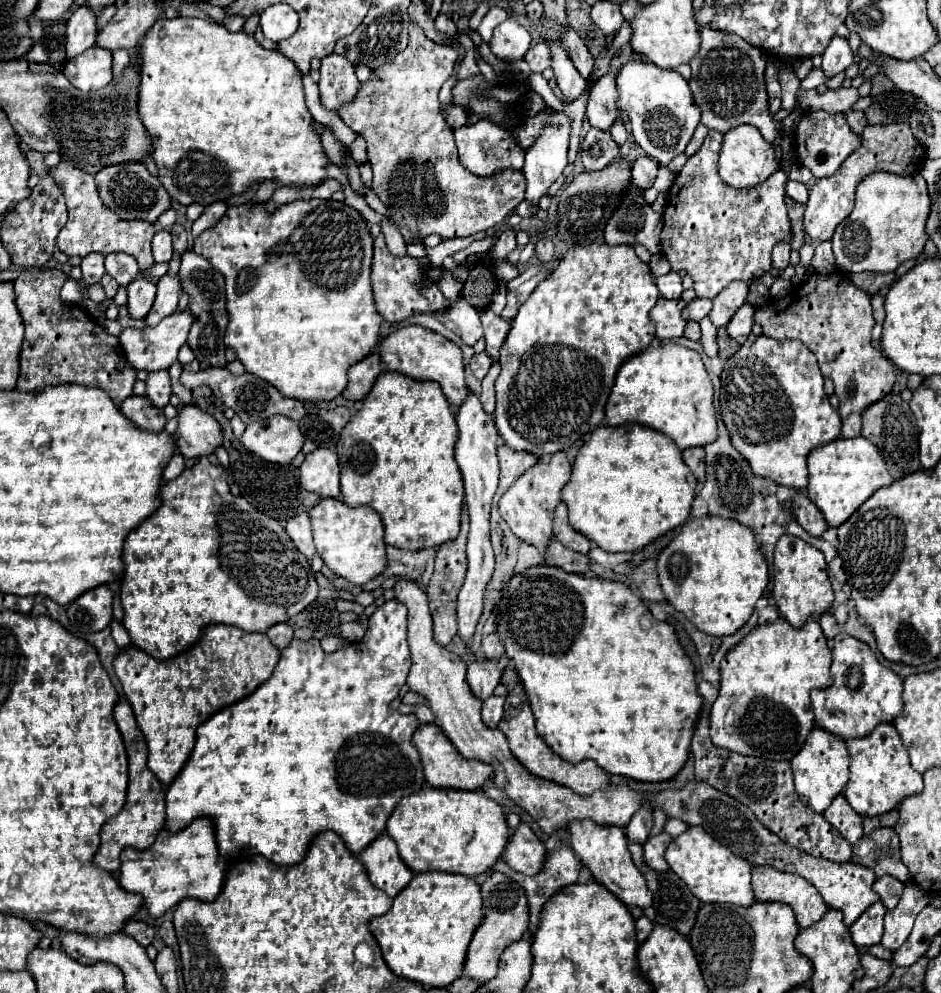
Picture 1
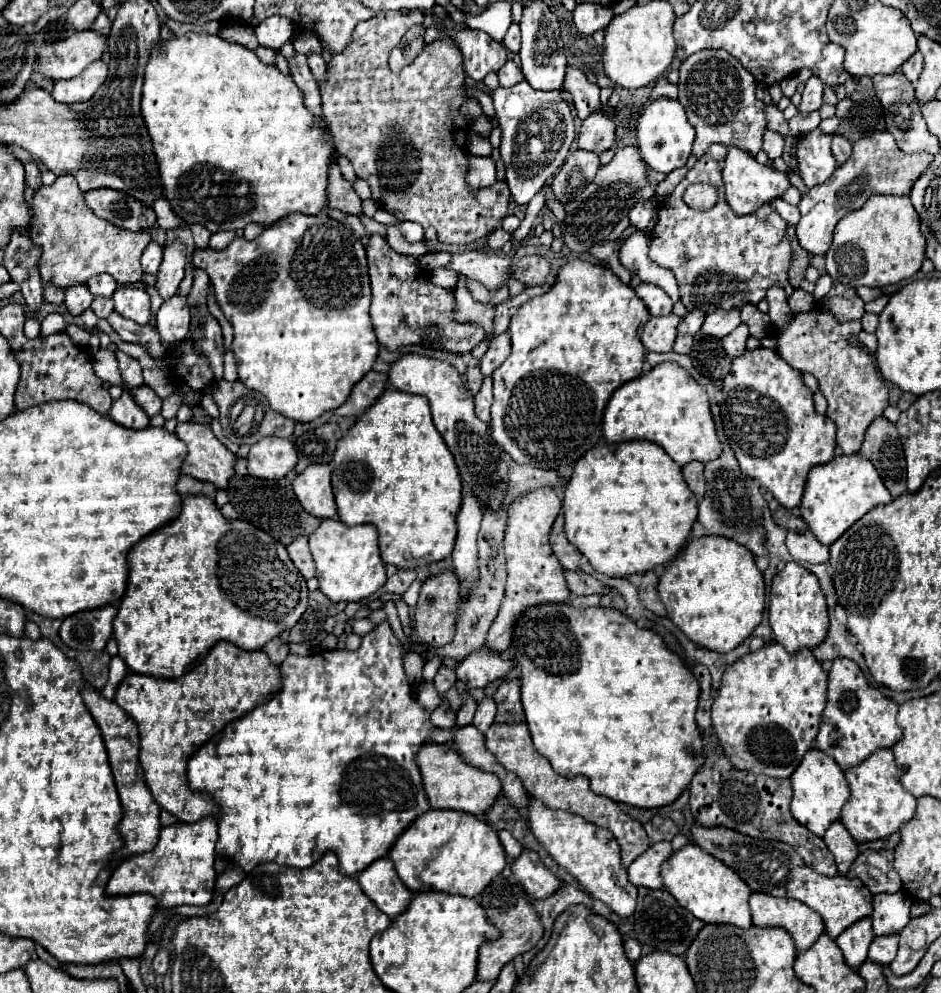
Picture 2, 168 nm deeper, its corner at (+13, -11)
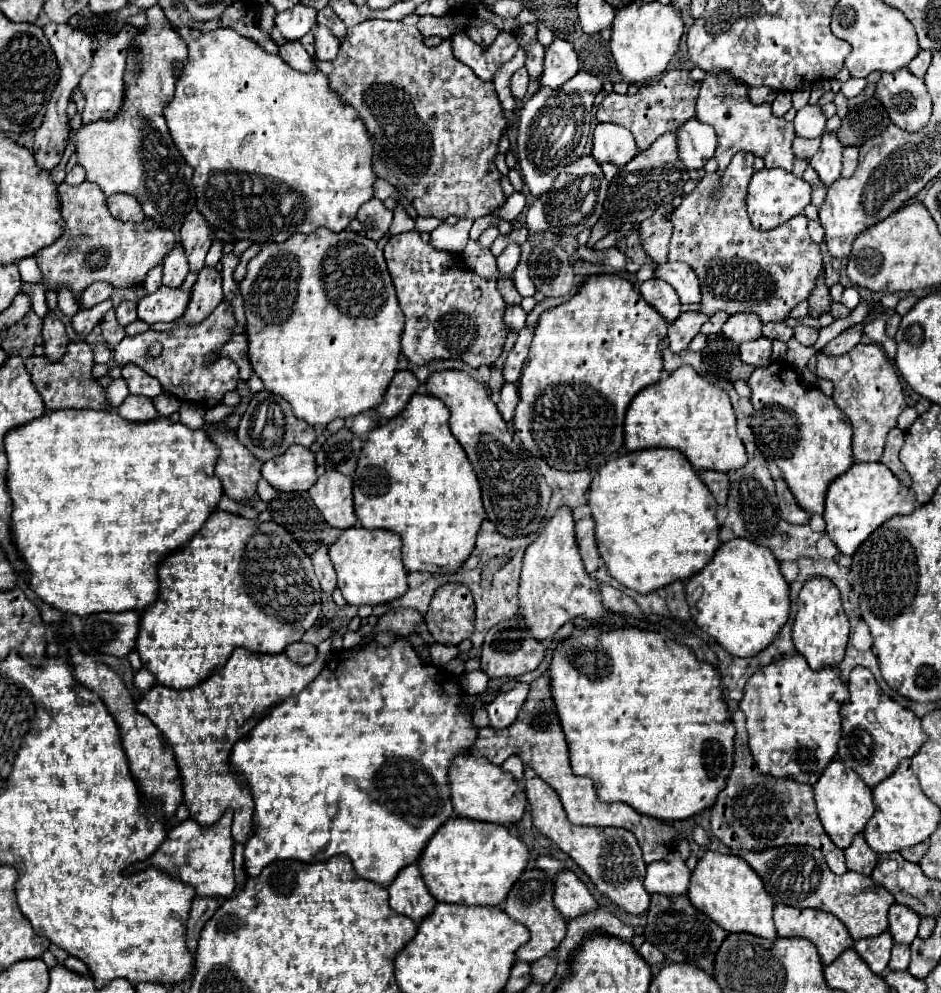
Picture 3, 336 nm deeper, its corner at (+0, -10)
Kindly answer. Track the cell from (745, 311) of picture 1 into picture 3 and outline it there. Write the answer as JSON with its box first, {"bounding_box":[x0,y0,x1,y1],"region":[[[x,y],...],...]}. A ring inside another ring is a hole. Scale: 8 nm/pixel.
{"bounding_box":[741,339,771,367],"region":[[[757,339],[741,345],[741,359],[743,363],[749,363],[753,367],[765,367],[769,365],[771,359],[771,339]]]}

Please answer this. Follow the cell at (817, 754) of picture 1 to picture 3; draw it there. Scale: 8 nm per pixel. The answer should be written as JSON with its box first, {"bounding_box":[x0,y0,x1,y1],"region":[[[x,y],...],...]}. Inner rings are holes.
{"bounding_box":[813,761,875,849],"region":[[[833,761],[823,771],[823,775],[817,781],[817,785],[813,787],[813,791],[815,791],[819,819],[827,831],[827,835],[839,849],[847,849],[851,845],[853,837],[863,833],[867,819],[871,819],[871,815],[875,813],[875,805],[871,799],[871,787],[867,787],[863,783],[863,779],[859,779],[859,775],[855,771],[851,771],[843,761]]]}

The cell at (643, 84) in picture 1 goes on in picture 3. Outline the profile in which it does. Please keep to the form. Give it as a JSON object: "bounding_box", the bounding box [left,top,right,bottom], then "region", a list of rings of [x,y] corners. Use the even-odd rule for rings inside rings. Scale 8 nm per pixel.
{"bounding_box":[677,119,717,169],"region":[[[689,119],[681,127],[677,127],[677,139],[679,139],[679,157],[685,163],[687,169],[703,169],[705,163],[713,157],[717,139],[713,127]]]}

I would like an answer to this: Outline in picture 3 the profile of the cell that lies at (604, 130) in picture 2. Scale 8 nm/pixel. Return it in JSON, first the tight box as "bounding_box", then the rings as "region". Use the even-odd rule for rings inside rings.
{"bounding_box":[593,123,639,167],"region":[[[599,123],[593,133],[593,157],[597,163],[613,163],[623,167],[639,153],[631,131],[621,125]]]}

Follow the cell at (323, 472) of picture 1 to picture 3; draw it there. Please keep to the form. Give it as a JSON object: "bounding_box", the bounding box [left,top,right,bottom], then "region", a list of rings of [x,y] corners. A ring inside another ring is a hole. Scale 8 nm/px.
{"bounding_box":[309,471,357,529],"region":[[[325,471],[309,489],[309,497],[331,527],[347,529],[357,525],[357,517],[353,513],[351,477],[339,471]]]}

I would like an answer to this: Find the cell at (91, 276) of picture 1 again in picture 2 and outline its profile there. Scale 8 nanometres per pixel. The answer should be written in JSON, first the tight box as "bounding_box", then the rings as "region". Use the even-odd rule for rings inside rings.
{"bounding_box":[66,284,94,314],"region":[[[72,284],[70,288],[66,288],[66,308],[72,314],[82,314],[90,304],[92,304],[94,296],[90,296],[90,290],[86,288],[86,284]]]}

